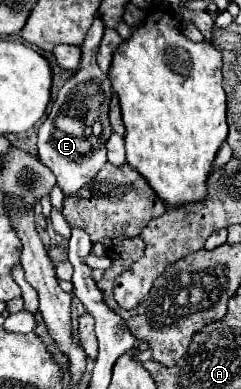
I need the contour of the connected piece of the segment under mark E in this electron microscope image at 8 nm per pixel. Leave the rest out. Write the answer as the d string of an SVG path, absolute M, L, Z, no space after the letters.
M97 16L81 44L81 62L77 72L59 88L51 112L37 132L37 156L39 160L43 160L43 164L47 164L47 168L51 168L63 194L79 192L81 186L87 180L91 180L91 176L95 176L107 162L105 142L111 136L111 124L109 124L111 80L107 74L99 70L95 62L101 38L103 38L103 22Z

